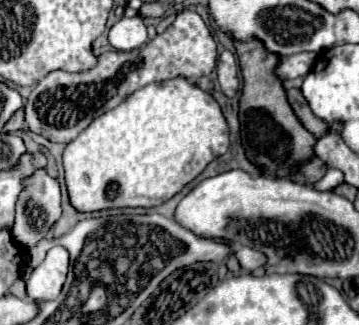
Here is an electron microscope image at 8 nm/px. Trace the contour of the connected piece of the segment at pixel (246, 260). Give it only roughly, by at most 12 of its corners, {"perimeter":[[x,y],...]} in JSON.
{"perimeter":[[241,247],[235,253],[243,271],[255,271],[267,261],[265,253]]}

